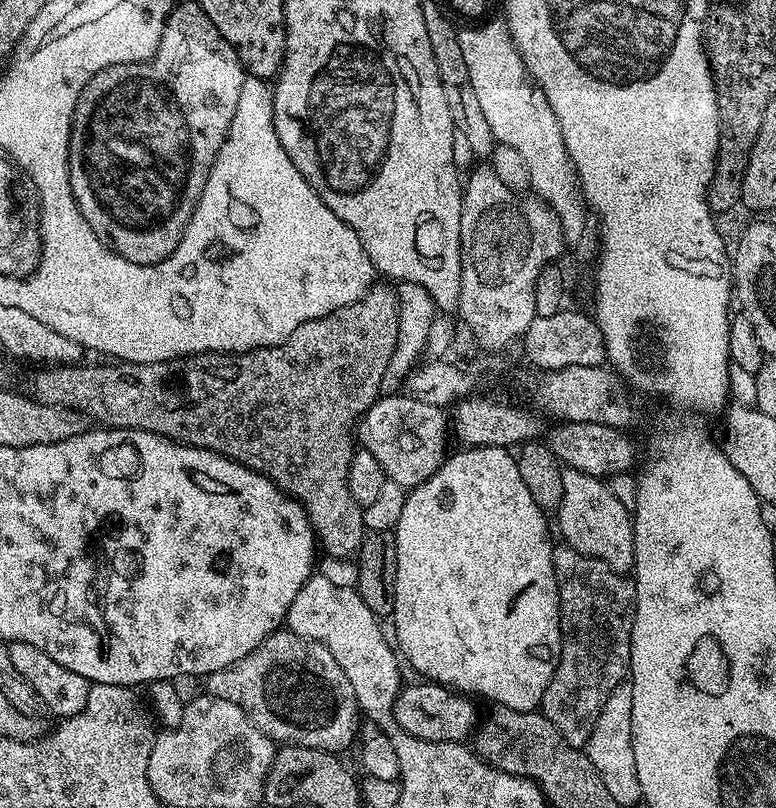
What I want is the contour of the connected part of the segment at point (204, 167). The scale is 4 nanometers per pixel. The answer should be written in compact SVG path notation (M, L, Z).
M194 2L177 3L168 13L158 42L158 50L149 60L143 60L140 64L115 64L89 78L72 115L72 133L68 147L70 190L74 194L74 202L78 210L82 210L82 218L86 218L90 230L94 230L96 237L111 252L116 252L135 264L161 264L176 249L178 242L184 236L188 219L192 216L197 202L200 201L200 195L206 186L206 178L210 174L210 166L222 142L228 136L233 118L236 117L234 106L238 106L238 94L242 94L242 82L245 78L244 63L238 58L234 46L230 46L230 42L226 42L226 38L218 34L218 26L214 26L214 22L206 18L206 10L202 10L202 6Z

